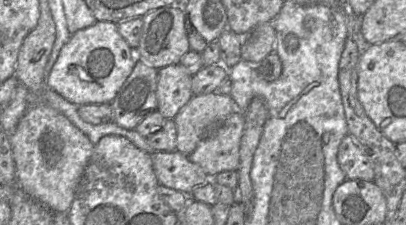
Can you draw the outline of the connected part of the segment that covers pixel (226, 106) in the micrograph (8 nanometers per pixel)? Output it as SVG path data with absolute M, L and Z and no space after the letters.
M194 95L173 118L176 124L176 150L189 156L198 143L236 111L230 95Z

